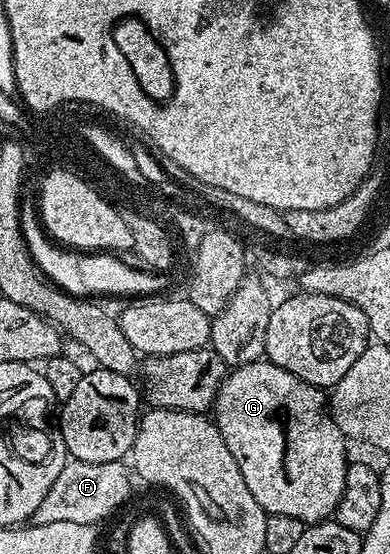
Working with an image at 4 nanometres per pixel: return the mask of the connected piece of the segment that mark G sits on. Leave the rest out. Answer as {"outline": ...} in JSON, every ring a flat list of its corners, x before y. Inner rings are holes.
{"outline":[[262,359,236,366,226,376,217,392,212,412,217,413,215,424,223,435,223,443,227,443,227,451,235,455,235,463,239,463,239,471,243,471,251,495,255,495,255,503,259,503,266,514,295,515,295,519,306,523,323,521,336,514,351,461,345,458,347,438,336,426,326,394,316,385,291,375,291,371,283,371,283,367,268,359]]}

